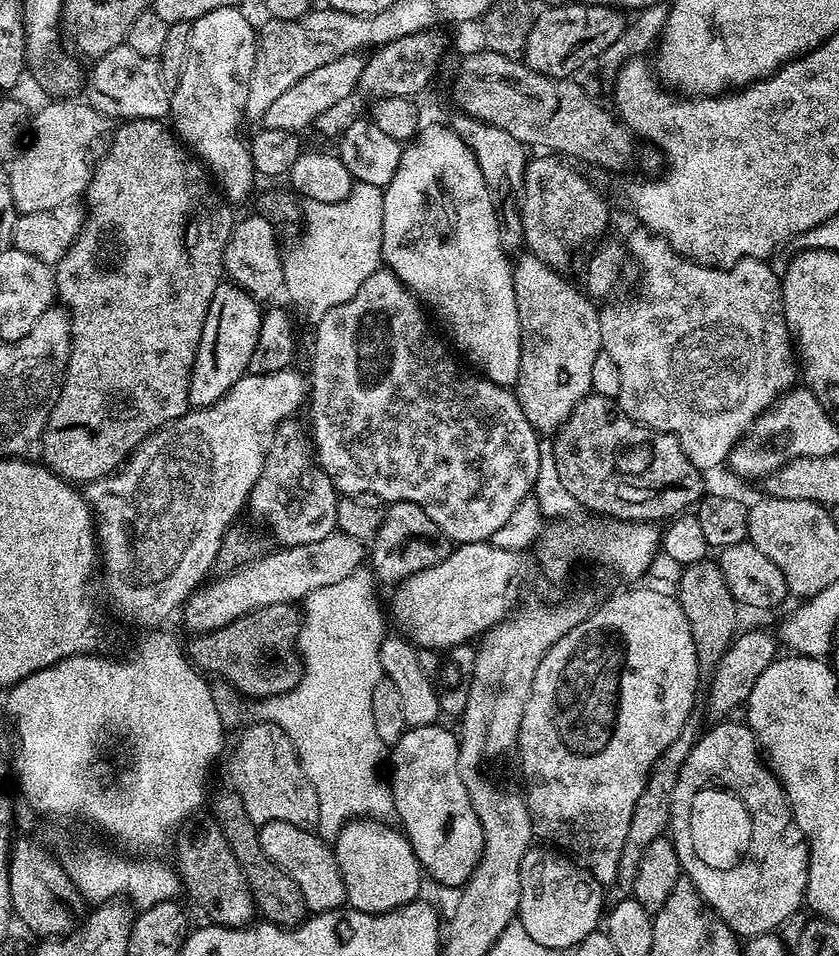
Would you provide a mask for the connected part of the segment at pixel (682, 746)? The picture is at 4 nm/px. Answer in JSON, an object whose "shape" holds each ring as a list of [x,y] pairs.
{"shape":[[[693,710],[686,718],[682,730],[678,730],[678,738],[662,750],[662,754],[654,762],[652,773],[648,776],[646,786],[642,794],[638,794],[638,803],[634,806],[634,814],[630,814],[630,830],[626,830],[626,842],[622,842],[622,858],[618,862],[618,874],[614,883],[607,885],[606,896],[609,901],[627,900],[632,895],[634,878],[638,878],[638,866],[642,862],[642,853],[654,842],[654,838],[665,835],[672,823],[670,814],[670,802],[674,794],[674,786],[678,786],[678,774],[680,767],[690,758],[690,750],[700,740],[705,731],[706,723],[699,716],[699,711]]]}

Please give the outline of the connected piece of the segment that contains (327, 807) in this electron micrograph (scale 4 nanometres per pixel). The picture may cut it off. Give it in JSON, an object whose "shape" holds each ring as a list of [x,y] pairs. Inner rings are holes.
{"shape":[[[361,566],[350,578],[342,578],[341,582],[314,590],[304,598],[297,636],[301,673],[298,683],[291,690],[281,695],[245,702],[234,695],[231,687],[219,686],[213,689],[215,708],[225,729],[232,730],[249,723],[276,724],[290,738],[303,773],[318,794],[320,820],[316,823],[315,831],[320,839],[329,842],[335,841],[336,835],[349,820],[371,818],[388,822],[396,815],[392,789],[378,774],[378,768],[383,758],[384,761],[386,758],[386,745],[377,736],[370,709],[374,688],[384,678],[380,648],[386,634],[372,584],[374,577],[371,571]]]}

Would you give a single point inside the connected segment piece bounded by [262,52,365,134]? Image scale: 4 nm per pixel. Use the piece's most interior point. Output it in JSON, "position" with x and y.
{"position":[297,108]}

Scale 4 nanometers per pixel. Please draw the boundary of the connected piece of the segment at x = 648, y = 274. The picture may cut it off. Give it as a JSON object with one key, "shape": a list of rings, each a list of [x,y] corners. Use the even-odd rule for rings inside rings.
{"shape":[[[639,231],[626,240],[626,252],[631,259],[632,256],[636,259],[636,264],[640,267],[640,300],[632,300],[629,304],[608,304],[599,309],[600,347],[603,352],[610,354],[610,358],[614,358],[622,377],[618,403],[631,420],[639,420],[641,424],[646,424],[658,432],[671,432],[694,467],[701,470],[716,468],[727,461],[728,451],[739,442],[748,427],[797,383],[798,360],[794,355],[794,345],[784,317],[784,299],[780,289],[782,280],[772,269],[771,263],[762,260],[740,260],[728,268],[708,268],[705,264],[695,264],[685,256],[677,254],[655,232]]]}

